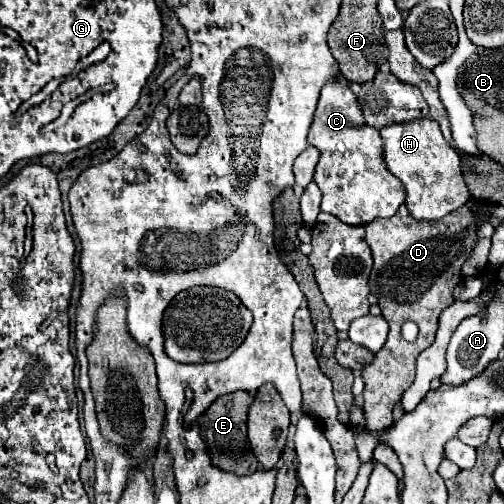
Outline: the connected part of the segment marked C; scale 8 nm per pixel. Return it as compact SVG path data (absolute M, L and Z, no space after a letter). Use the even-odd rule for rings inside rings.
M339 78L325 82L321 88L307 142L321 152L313 180L323 192L323 212L337 216L345 224L365 226L377 218L391 218L405 202L405 188L401 186L401 180L385 166L379 132L365 124L357 96Z

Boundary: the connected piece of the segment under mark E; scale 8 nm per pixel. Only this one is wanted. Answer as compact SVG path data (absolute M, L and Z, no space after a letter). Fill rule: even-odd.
M233 392L217 398L205 414L199 416L199 426L201 426L201 438L207 444L207 452L211 456L211 464L225 470L233 472L239 476L253 474L259 466L257 458L251 452L249 440L247 440L247 410L253 402L253 396L249 392Z

